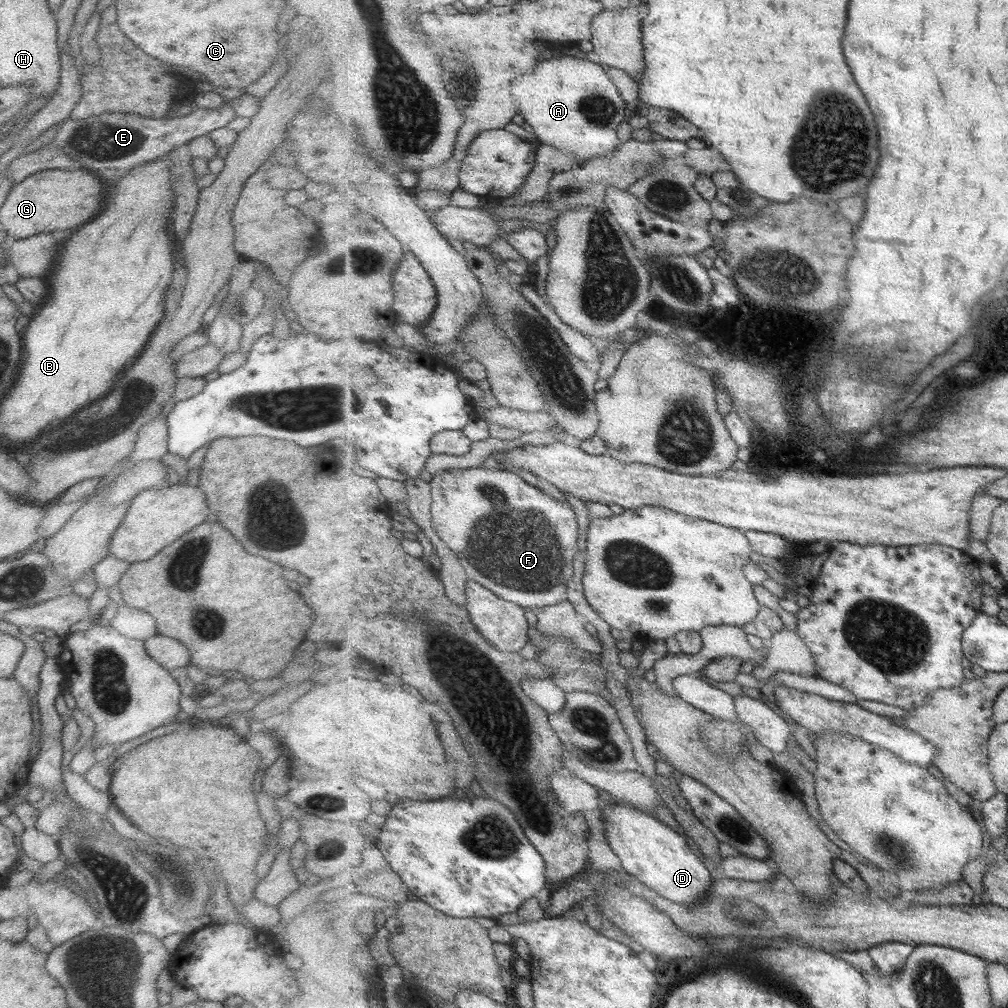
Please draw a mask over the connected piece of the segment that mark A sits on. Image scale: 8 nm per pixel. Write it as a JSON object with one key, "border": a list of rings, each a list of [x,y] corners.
{"border":[[[567,55],[554,61],[542,60],[533,73],[518,78],[513,84],[515,99],[521,115],[526,120],[526,127],[538,136],[540,143],[571,152],[586,161],[605,156],[607,152],[617,150],[622,144],[620,127],[628,118],[628,104],[620,96],[618,86],[610,80],[608,71],[604,70],[600,63]]]}

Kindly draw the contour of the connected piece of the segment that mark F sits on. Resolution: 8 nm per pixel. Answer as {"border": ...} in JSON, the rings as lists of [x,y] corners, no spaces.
{"border":[[[494,464],[481,467],[480,469],[452,469],[440,471],[431,481],[433,486],[433,523],[438,534],[446,541],[446,544],[459,556],[469,576],[493,590],[498,596],[510,602],[519,604],[532,610],[534,607],[552,606],[568,600],[568,582],[574,578],[574,564],[580,550],[580,522],[576,510],[566,502],[560,502],[554,496],[546,494],[544,490],[538,490],[525,478],[522,478],[514,470],[504,470]]]}

